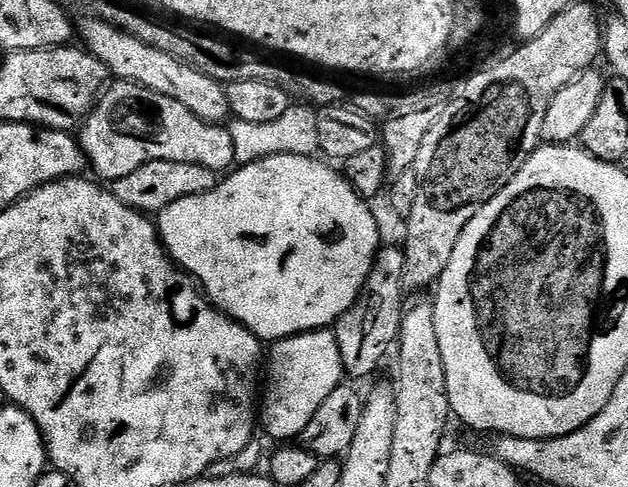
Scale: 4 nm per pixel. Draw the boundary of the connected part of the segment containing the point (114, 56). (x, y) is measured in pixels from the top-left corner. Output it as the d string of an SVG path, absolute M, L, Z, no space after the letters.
M84 19L78 23L78 39L81 39L79 42L82 44L83 50L89 51L94 57L98 57L98 61L102 61L102 65L106 65L109 72L117 80L125 83L137 83L146 89L154 89L154 93L162 93L162 97L174 97L174 101L186 105L186 109L190 109L190 113L202 117L202 121L207 123L220 125L229 118L230 112L224 92L225 84L216 79L211 79L209 75L194 69L188 63L170 57L170 53L162 53L162 49L154 49L150 45L146 45L146 41L126 34L116 26L115 22L108 20L107 23L104 19Z

